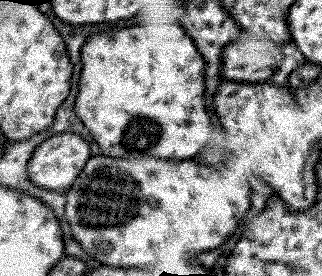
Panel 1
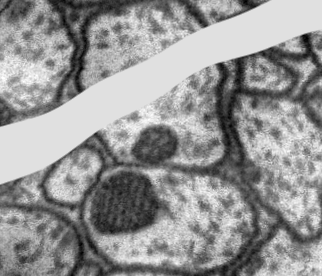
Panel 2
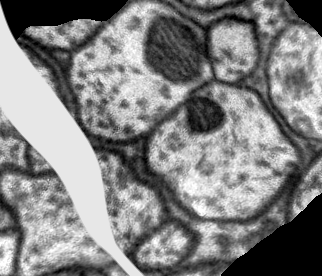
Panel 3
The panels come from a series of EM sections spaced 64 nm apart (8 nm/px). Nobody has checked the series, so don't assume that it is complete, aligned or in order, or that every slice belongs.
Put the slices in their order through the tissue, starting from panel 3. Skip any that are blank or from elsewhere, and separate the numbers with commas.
3, 1, 2

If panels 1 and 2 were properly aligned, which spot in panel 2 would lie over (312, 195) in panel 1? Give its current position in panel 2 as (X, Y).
(314, 225)

